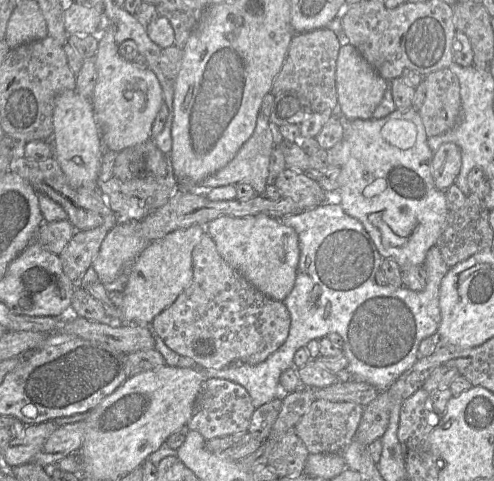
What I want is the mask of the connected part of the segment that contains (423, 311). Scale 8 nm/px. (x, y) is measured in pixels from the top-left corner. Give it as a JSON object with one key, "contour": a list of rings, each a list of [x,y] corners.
{"contour":[[[324,204],[296,215],[286,215],[279,220],[298,234],[300,261],[295,285],[283,301],[291,316],[291,326],[286,341],[266,360],[258,364],[241,363],[235,367],[220,370],[203,369],[206,379],[222,378],[243,386],[249,393],[254,408],[281,396],[280,376],[287,369],[294,367],[294,355],[299,348],[313,339],[322,339],[330,333],[338,333],[344,341],[343,354],[348,361],[345,368],[350,380],[365,382],[375,387],[380,393],[387,391],[394,382],[418,359],[420,342],[436,334],[441,322],[439,305],[440,285],[449,271],[437,246],[427,252],[423,268],[426,271],[426,287],[422,291],[413,291],[404,286],[390,284],[381,286],[376,283],[375,275],[380,270],[383,257],[373,240],[357,219],[346,214],[340,204]]]}

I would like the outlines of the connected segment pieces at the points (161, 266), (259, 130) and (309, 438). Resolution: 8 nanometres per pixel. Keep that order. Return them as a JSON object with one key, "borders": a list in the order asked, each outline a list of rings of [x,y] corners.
{"borders":[[[[194,225],[188,229],[172,232],[149,244],[133,264],[122,292],[121,318],[111,323],[151,327],[154,318],[171,306],[192,282],[192,253],[205,233],[205,227]]],[[[261,112],[258,115],[256,128],[250,139],[240,148],[236,156],[222,169],[216,173],[205,178],[200,184],[199,188],[194,189],[207,189],[206,192],[211,191],[213,188],[224,187],[228,185],[239,185],[239,184],[248,184],[250,185],[258,195],[264,195],[268,183],[268,174],[269,174],[269,162],[270,154],[276,145],[277,135],[276,129],[271,125],[269,118],[266,118]]],[[[316,400],[299,420],[295,426],[295,430],[309,453],[342,455],[354,439],[364,408],[365,407],[354,402]]]]}

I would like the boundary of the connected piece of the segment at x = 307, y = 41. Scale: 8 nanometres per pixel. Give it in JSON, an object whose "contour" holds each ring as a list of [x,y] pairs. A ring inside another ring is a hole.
{"contour":[[[326,27],[294,34],[285,61],[270,92],[276,96],[281,91],[293,90],[309,101],[313,113],[336,112],[338,109],[336,62],[340,47],[336,34]]]}

